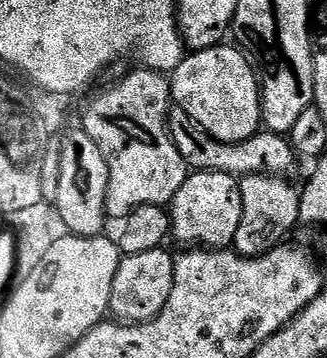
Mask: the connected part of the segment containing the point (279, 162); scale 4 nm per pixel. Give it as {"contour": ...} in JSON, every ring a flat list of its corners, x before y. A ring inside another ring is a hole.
{"contour":[[172,106,171,118,168,119,167,124,181,157,192,172,220,171,236,177,266,173,283,177,288,174,286,171,297,163,297,156,292,151,290,142,284,136,274,135,266,129,260,130,258,135,240,143,217,141,217,137,205,133,205,129,201,129,201,125,197,125,197,121,193,121,189,113,185,113,185,109,177,106]]}

